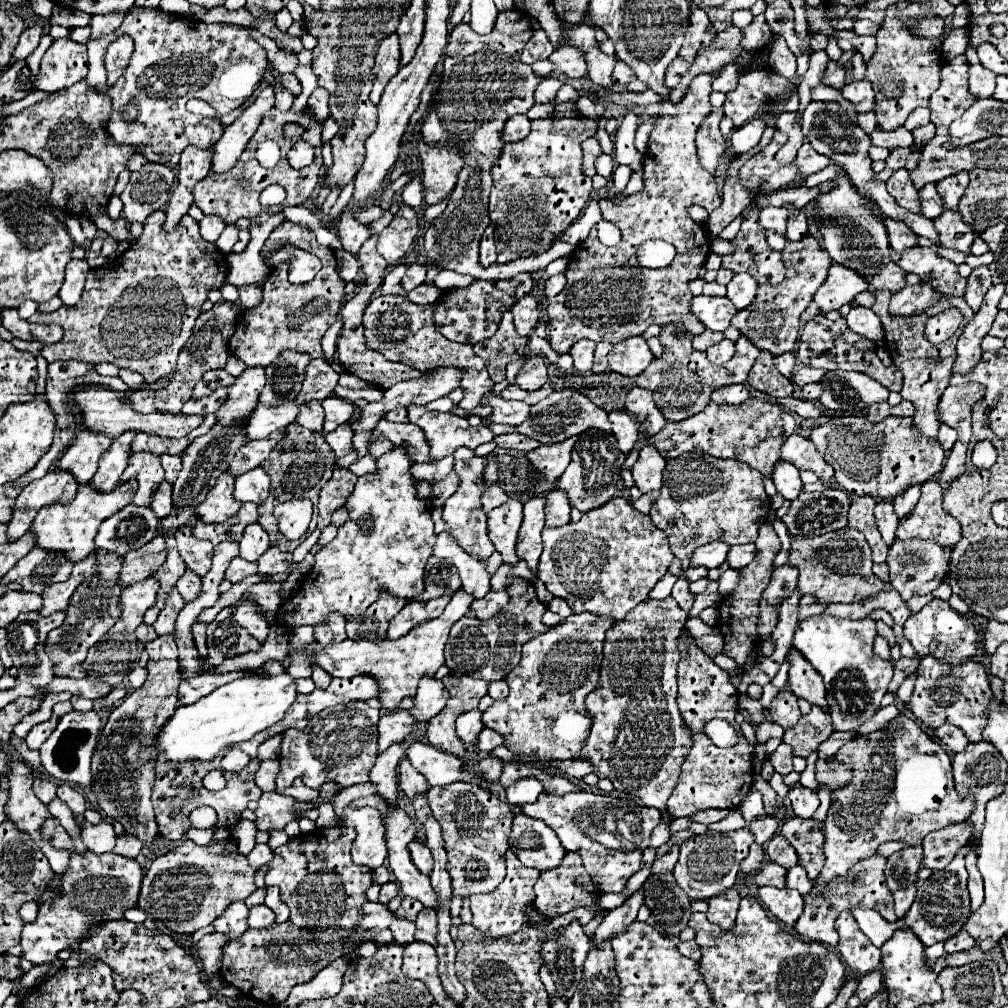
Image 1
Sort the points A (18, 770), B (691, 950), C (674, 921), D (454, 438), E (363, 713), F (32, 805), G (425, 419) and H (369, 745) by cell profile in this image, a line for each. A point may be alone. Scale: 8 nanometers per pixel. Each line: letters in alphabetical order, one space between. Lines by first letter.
A F
B
C
D G
E H

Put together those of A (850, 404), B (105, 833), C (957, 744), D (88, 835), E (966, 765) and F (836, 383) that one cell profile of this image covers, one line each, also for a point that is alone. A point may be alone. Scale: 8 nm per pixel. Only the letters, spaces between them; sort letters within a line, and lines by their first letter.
A F
B D
C
E

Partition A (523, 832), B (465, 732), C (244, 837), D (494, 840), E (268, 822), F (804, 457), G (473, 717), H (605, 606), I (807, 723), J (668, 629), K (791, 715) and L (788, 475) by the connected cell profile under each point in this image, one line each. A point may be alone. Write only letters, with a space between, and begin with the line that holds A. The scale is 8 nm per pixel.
A
B G
C
D
E
F
H
I
J
K
L

